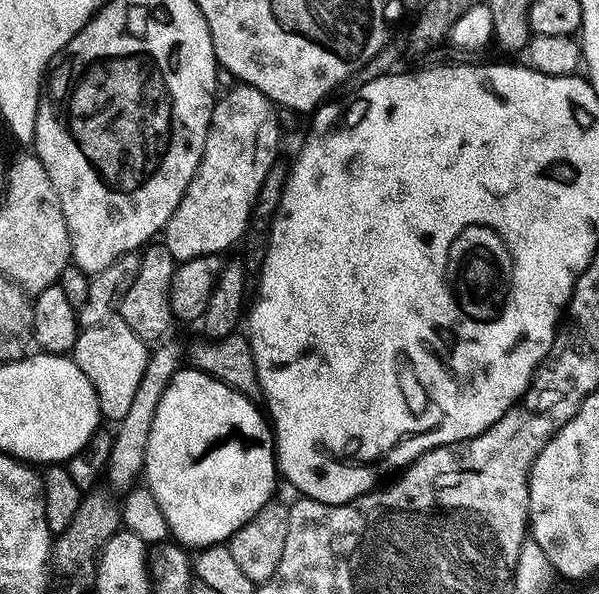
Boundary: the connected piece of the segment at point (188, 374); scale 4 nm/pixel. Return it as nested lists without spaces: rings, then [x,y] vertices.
[[[182,367],[170,379],[158,411],[154,411],[142,477],[148,480],[146,488],[157,500],[169,534],[179,544],[203,547],[227,542],[273,500],[272,492],[278,482],[274,434],[265,414],[256,410],[256,404],[253,398],[242,396],[201,369]]]

